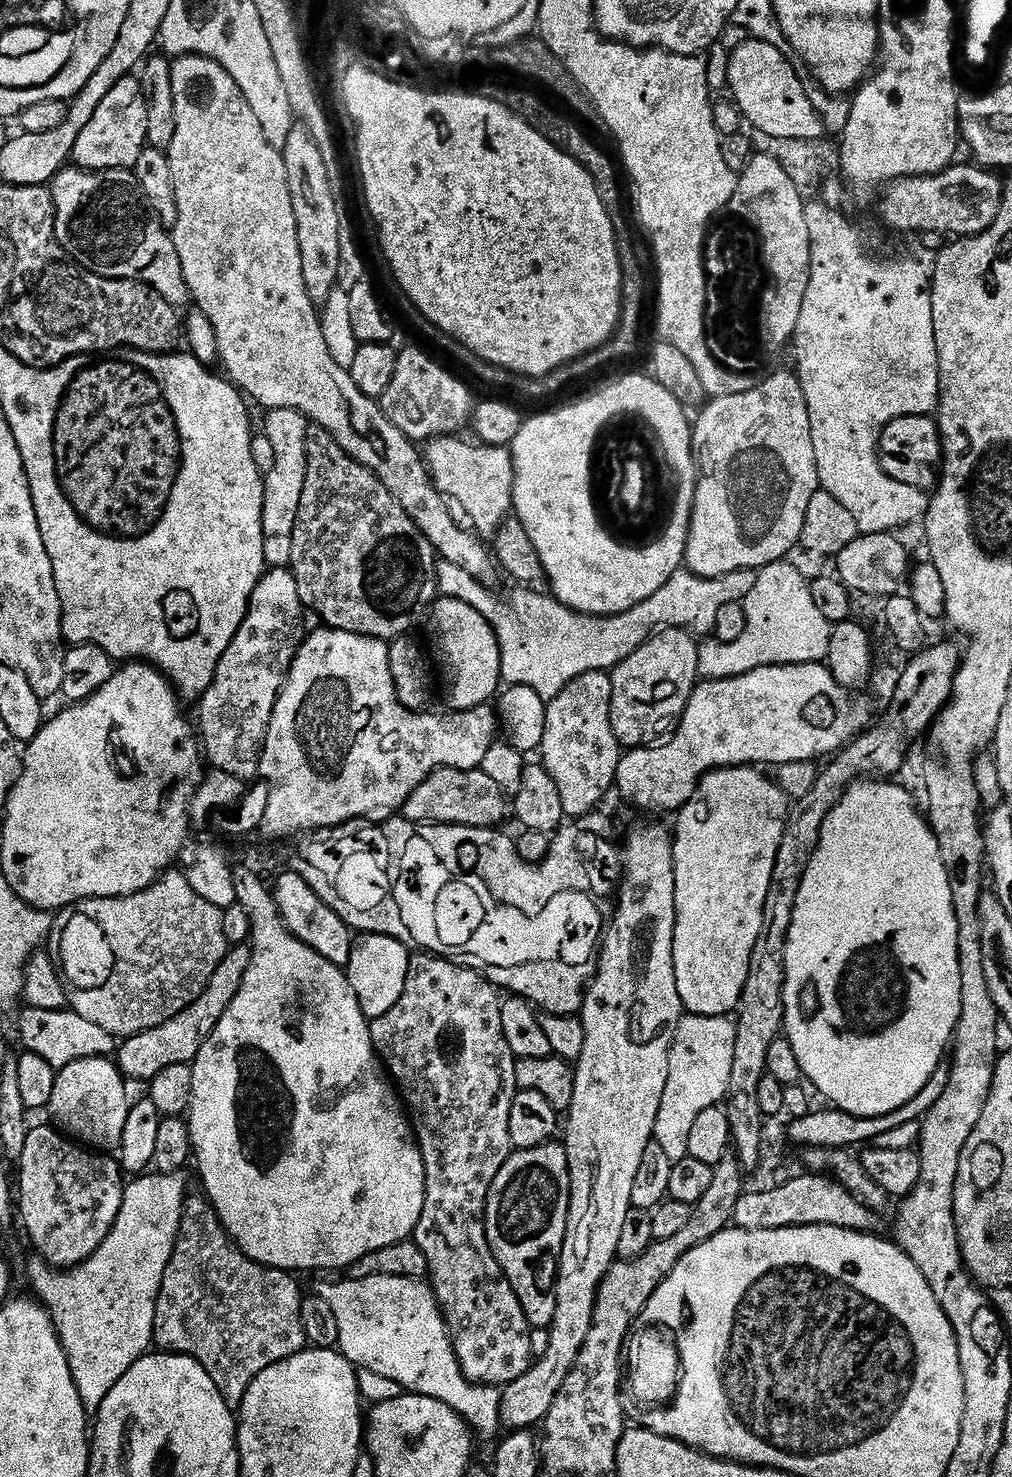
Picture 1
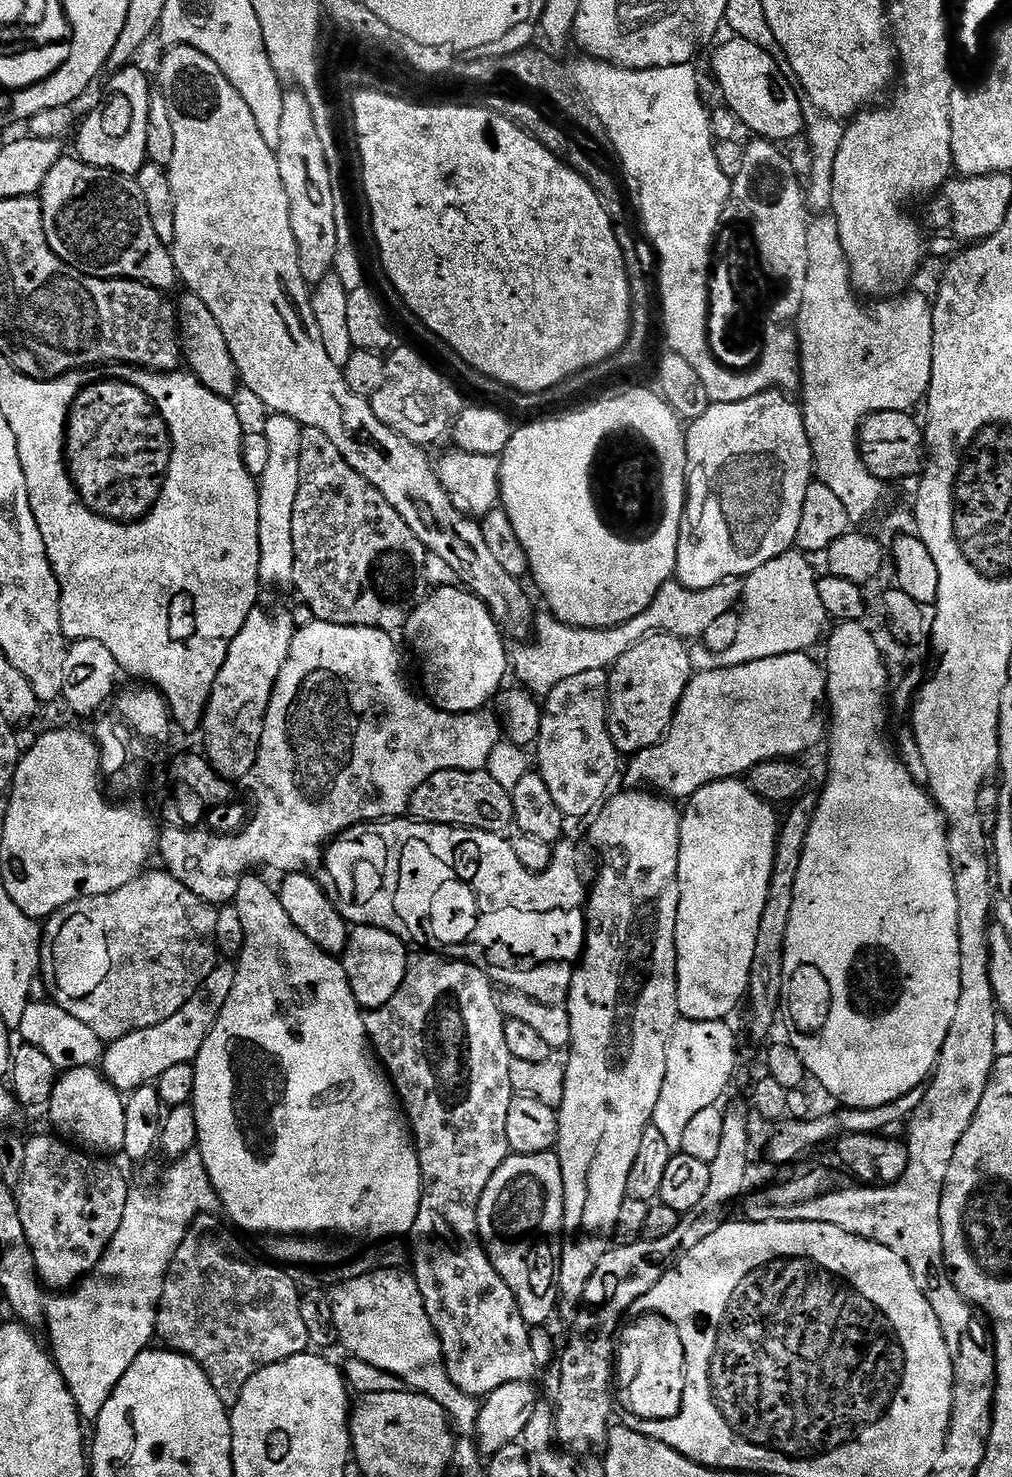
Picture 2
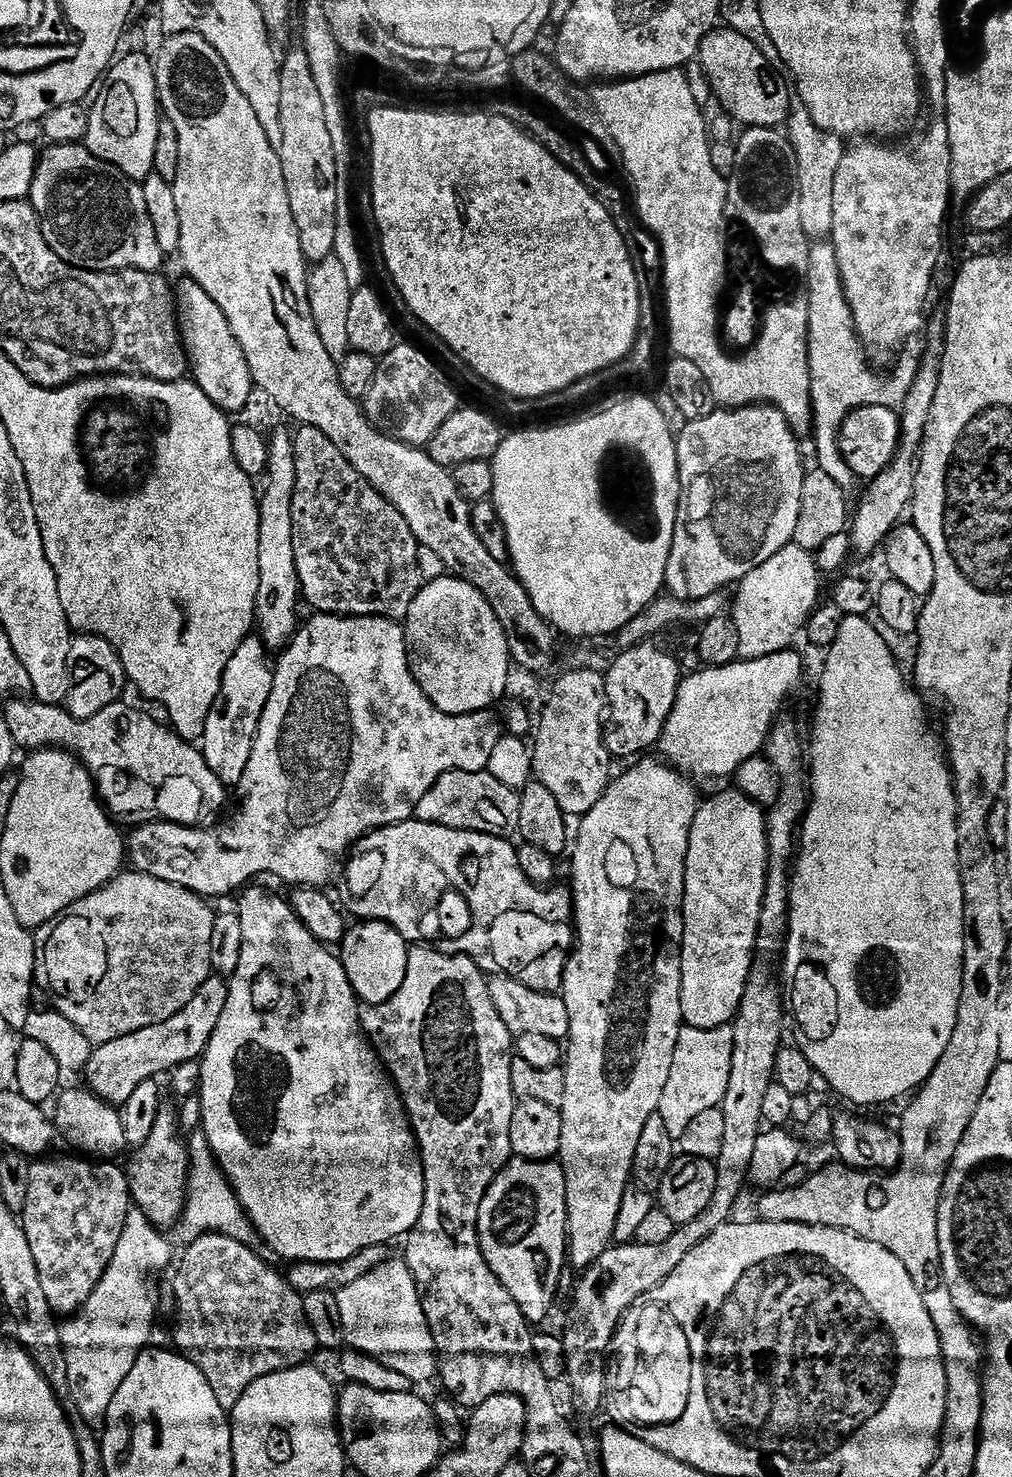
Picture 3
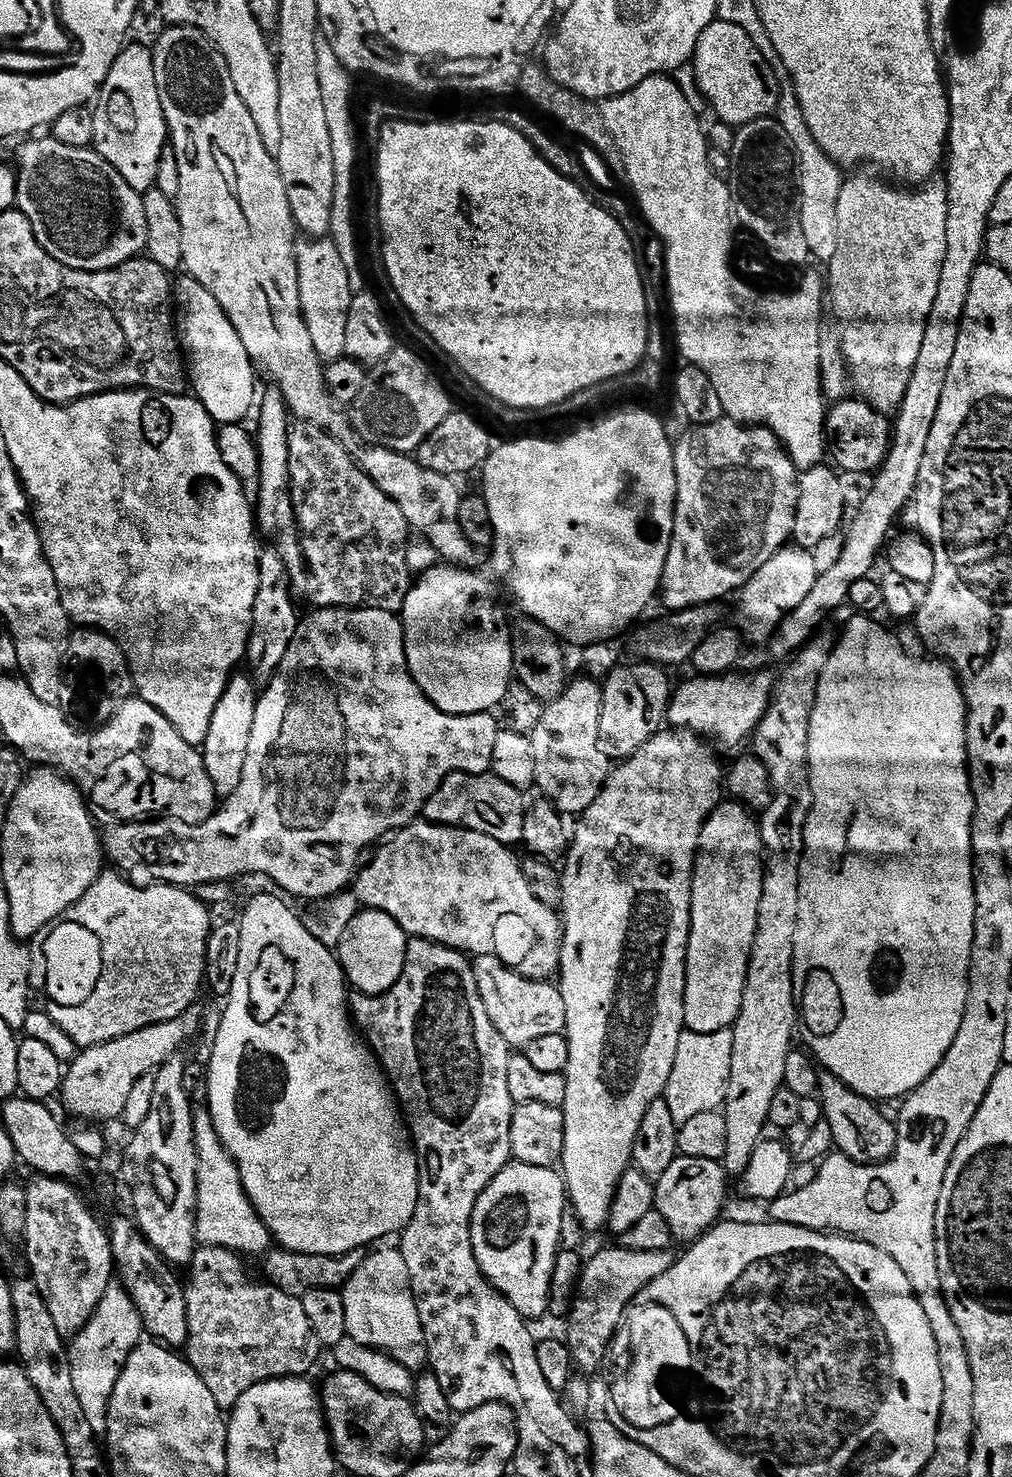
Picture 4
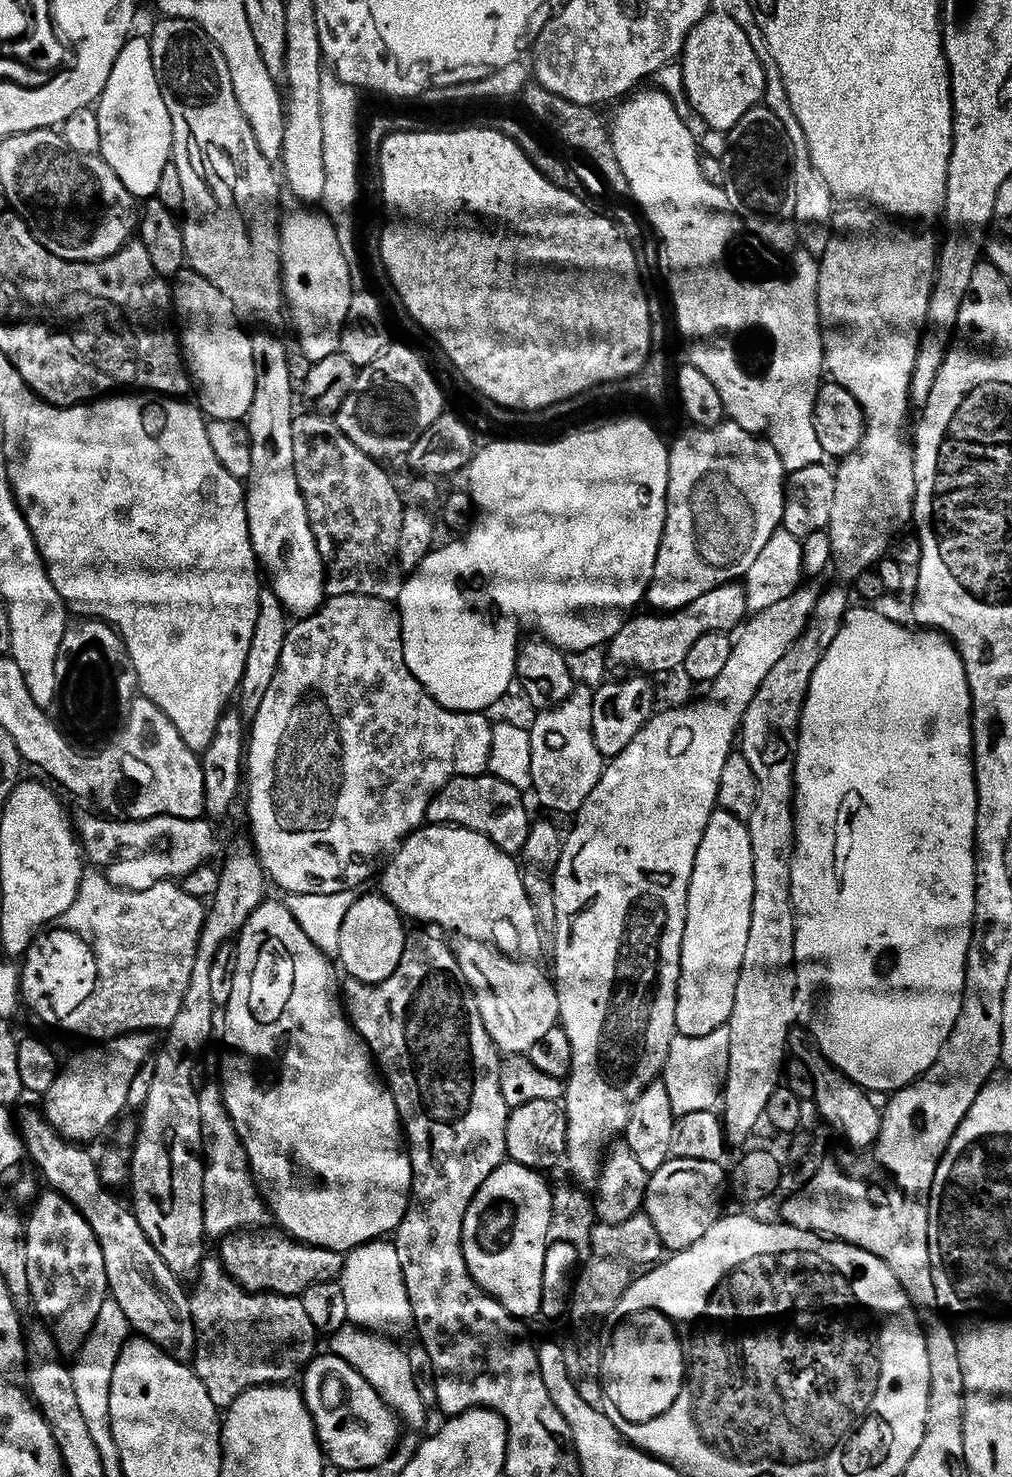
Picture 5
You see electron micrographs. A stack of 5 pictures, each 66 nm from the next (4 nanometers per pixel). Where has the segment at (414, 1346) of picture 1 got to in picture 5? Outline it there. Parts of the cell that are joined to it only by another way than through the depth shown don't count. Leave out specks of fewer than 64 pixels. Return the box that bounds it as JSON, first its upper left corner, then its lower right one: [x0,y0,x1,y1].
[338,1238,413,1338]

